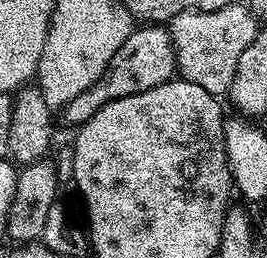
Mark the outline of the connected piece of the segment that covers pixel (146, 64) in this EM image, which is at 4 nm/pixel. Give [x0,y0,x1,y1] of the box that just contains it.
[60,25,177,125]

